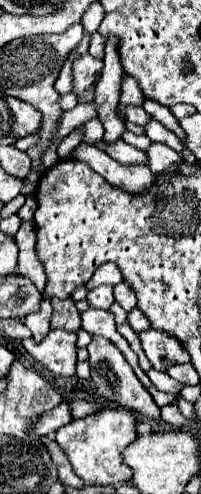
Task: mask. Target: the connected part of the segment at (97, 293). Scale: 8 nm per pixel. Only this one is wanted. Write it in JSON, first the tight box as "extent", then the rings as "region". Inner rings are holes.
{"extent":[88,285,114,309],"region":[[[102,285],[102,287],[94,287],[88,291],[88,303],[90,307],[96,309],[110,309],[110,305],[114,303],[114,295],[112,295],[112,287],[110,285]]]}

